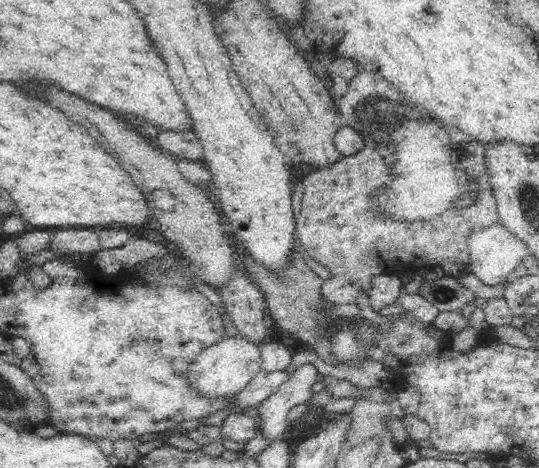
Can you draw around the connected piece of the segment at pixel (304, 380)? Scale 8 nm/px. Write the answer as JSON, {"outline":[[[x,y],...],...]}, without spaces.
{"outline":[[[312,364],[301,365],[273,395],[257,405],[260,419],[258,431],[265,435],[269,443],[282,439],[289,428],[287,412],[313,395],[311,386],[318,381],[317,377],[317,369]]]}

